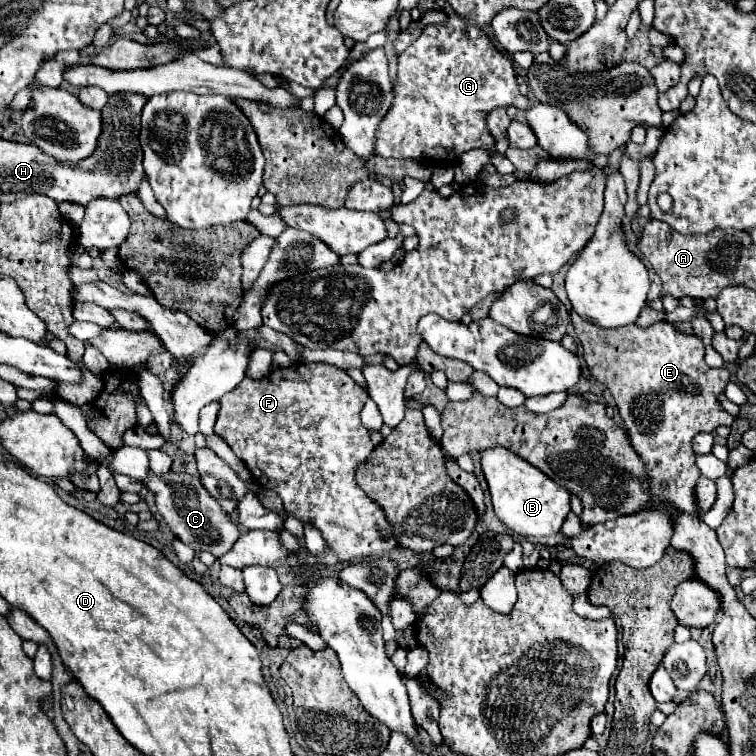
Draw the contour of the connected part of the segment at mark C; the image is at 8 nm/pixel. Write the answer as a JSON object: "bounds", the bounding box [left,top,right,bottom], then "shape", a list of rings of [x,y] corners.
{"bounds":[143,472,239,558],"shape":[[[147,472],[143,484],[151,492],[155,492],[155,506],[159,514],[165,518],[165,522],[171,526],[175,538],[179,538],[195,552],[211,552],[213,556],[221,558],[225,552],[231,550],[231,546],[239,538],[239,528],[219,508],[217,500],[211,498],[211,494],[205,490],[199,478],[181,472],[167,472],[167,474]]]}

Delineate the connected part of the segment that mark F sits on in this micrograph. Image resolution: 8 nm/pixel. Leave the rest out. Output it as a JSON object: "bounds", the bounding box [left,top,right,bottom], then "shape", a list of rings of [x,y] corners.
{"bounds":[215,362,399,562],"shape":[[[297,362],[291,368],[275,368],[261,380],[245,378],[233,392],[219,400],[221,410],[215,422],[215,434],[221,436],[237,458],[245,462],[253,482],[259,488],[279,494],[285,510],[289,510],[303,524],[317,528],[325,546],[331,548],[341,562],[383,558],[399,548],[385,512],[375,500],[369,500],[369,496],[355,482],[355,466],[373,450],[369,432],[359,418],[367,398],[367,388],[357,384],[341,368],[333,364]]]}

